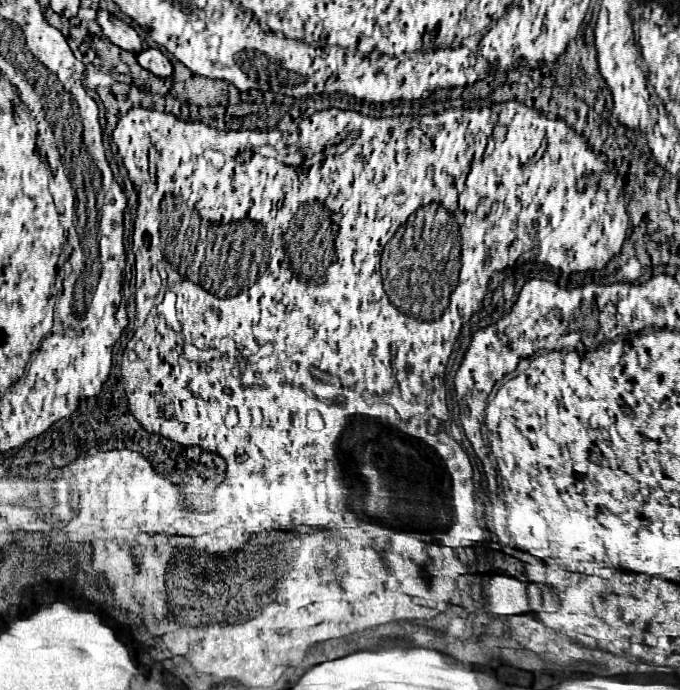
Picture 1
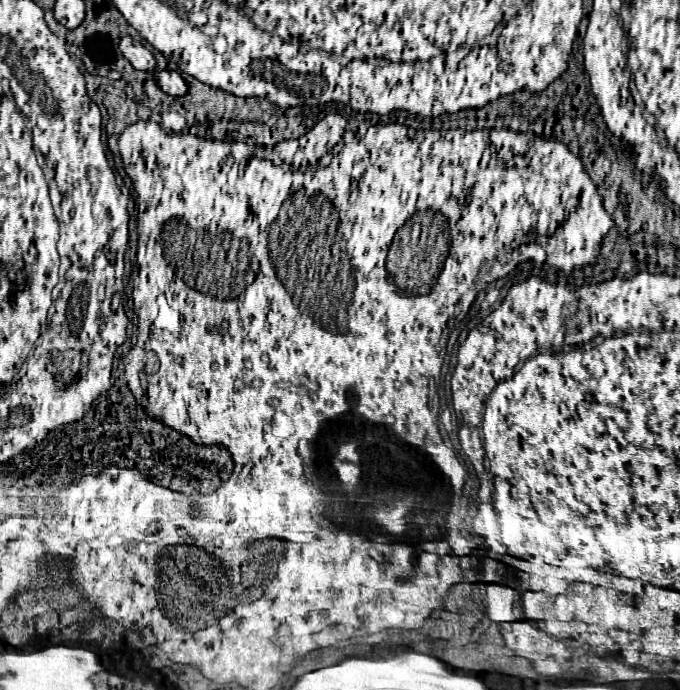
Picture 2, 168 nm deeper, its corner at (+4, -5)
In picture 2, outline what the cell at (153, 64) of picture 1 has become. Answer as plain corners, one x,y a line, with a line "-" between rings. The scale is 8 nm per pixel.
156,71
156,81
160,89
172,97
184,97
188,93
186,81
176,71

